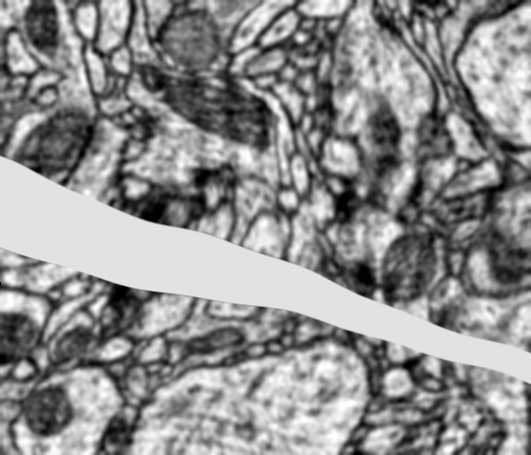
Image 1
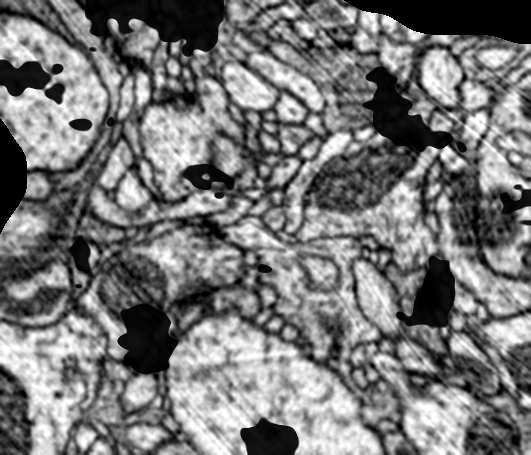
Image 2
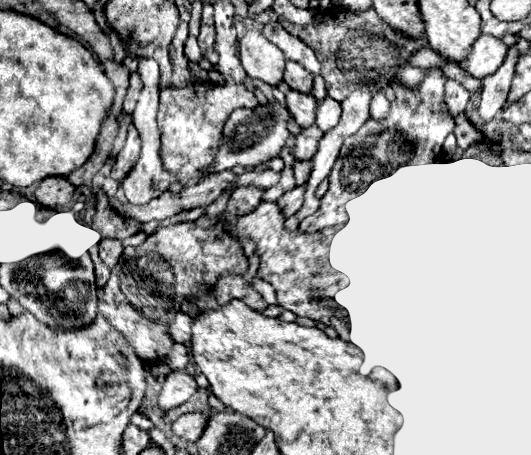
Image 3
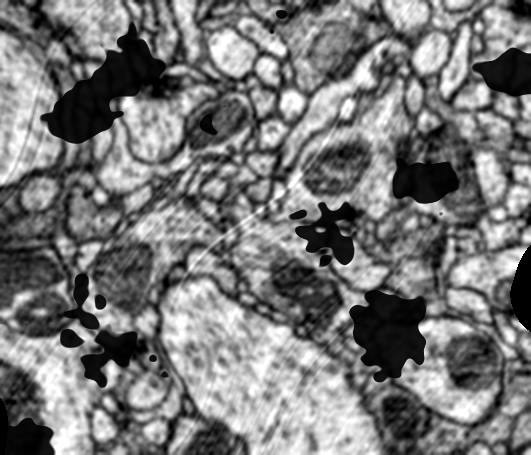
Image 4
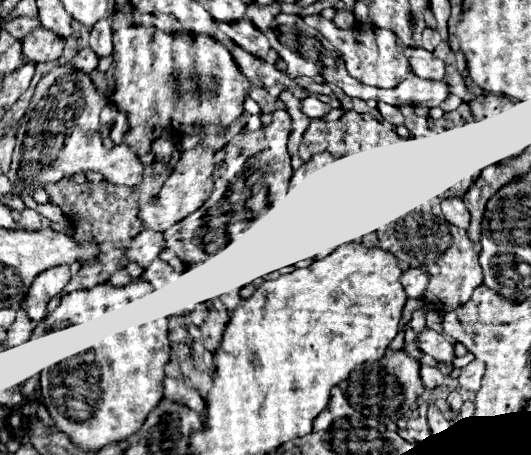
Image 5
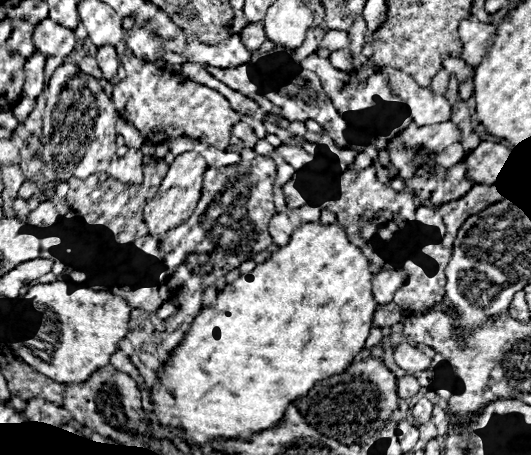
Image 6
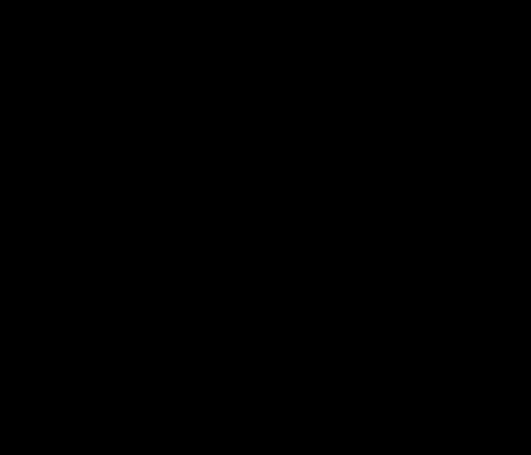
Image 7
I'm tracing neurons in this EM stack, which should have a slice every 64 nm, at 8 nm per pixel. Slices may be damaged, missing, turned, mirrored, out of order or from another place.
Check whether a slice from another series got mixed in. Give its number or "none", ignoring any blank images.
none

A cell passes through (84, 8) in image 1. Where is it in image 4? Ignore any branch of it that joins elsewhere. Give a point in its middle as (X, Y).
(431, 54)

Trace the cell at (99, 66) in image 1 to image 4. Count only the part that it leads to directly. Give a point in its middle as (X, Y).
(451, 79)

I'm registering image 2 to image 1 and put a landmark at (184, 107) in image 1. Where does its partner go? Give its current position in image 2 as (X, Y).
(389, 173)

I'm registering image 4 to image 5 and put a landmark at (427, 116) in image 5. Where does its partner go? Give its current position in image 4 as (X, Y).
(106, 197)

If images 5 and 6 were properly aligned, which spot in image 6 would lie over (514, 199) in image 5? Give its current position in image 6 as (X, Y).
(495, 221)

